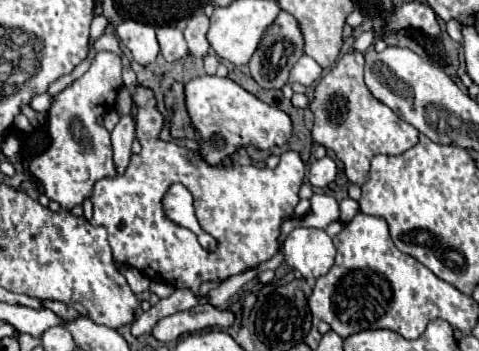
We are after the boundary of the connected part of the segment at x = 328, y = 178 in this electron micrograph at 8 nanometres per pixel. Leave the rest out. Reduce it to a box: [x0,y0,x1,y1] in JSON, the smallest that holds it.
[309,157,335,187]

